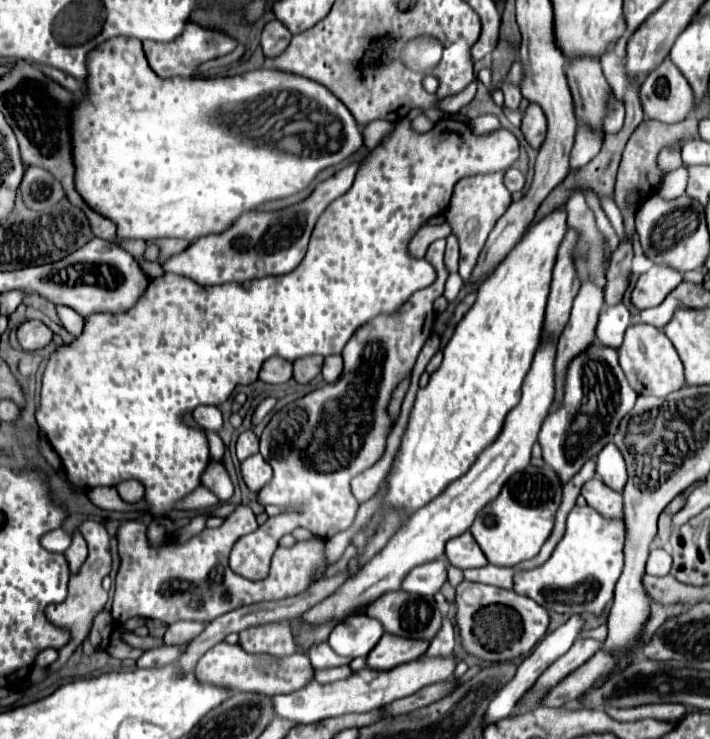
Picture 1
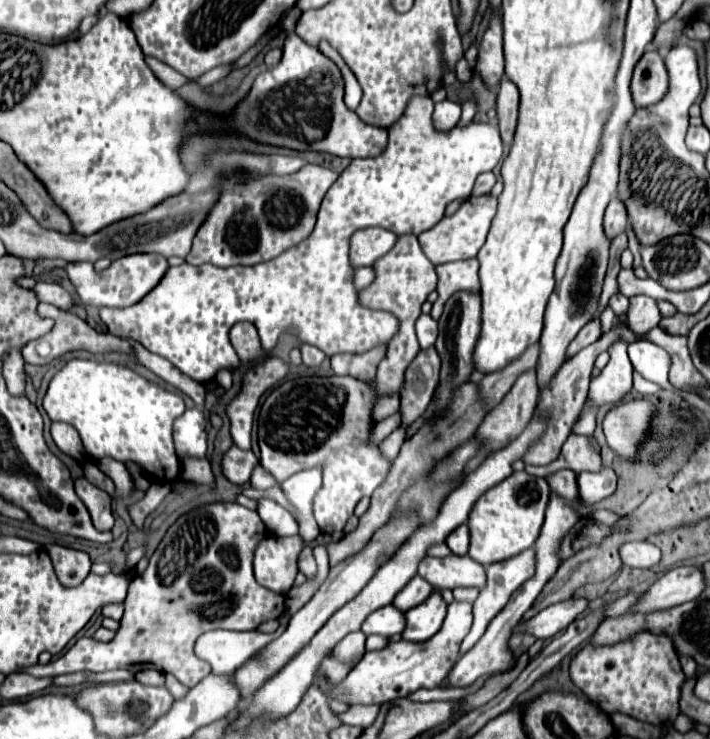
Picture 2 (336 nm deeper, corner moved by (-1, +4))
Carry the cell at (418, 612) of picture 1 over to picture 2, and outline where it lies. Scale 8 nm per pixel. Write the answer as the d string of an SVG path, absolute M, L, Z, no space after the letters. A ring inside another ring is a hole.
M415 575L415 579L411 579L405 589L393 599L393 605L399 611L409 611L411 607L417 607L419 603L423 603L429 595L433 593L433 587L429 583L425 583L425 579L421 579L419 575Z

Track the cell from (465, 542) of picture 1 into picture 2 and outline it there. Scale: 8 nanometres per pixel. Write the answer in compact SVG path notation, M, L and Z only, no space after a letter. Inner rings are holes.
M461 525L447 537L447 547L457 555L467 555L469 551L469 527Z

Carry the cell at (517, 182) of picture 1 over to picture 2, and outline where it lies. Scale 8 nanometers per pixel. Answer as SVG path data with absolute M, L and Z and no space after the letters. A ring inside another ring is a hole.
M489 171L489 173L481 173L475 181L475 189L473 189L473 195L485 195L485 193L491 193L493 185L495 185L497 177Z

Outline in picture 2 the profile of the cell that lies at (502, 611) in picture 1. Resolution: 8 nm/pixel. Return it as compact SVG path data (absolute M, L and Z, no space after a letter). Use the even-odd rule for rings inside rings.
M449 555L443 559L425 557L419 565L419 575L429 581L435 589L455 589L455 587L485 587L485 567L473 561L469 555Z

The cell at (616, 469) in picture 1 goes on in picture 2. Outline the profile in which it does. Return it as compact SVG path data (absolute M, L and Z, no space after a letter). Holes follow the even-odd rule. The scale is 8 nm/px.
M603 465L599 471L583 471L577 475L579 495L587 505L593 505L615 493L617 475L613 467Z

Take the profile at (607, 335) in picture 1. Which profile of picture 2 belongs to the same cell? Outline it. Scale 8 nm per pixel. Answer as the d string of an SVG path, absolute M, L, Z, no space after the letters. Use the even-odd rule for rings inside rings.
M635 341L629 345L629 359L633 363L633 369L639 371L645 379L655 381L659 385L667 385L667 373L669 373L669 355L651 341Z

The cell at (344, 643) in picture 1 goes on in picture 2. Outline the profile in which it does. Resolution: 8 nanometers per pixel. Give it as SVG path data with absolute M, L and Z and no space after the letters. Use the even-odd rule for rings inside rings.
M393 605L373 611L361 625L361 631L365 635L383 635L383 637L399 635L403 629L405 629L405 615L397 611L397 607Z

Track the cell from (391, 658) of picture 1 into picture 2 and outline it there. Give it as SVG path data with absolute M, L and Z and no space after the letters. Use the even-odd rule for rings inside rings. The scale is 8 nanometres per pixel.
M435 591L425 603L421 603L405 613L407 627L401 633L401 637L405 641L413 641L413 643L423 643L423 641L431 639L441 629L445 611L447 611L447 603Z

